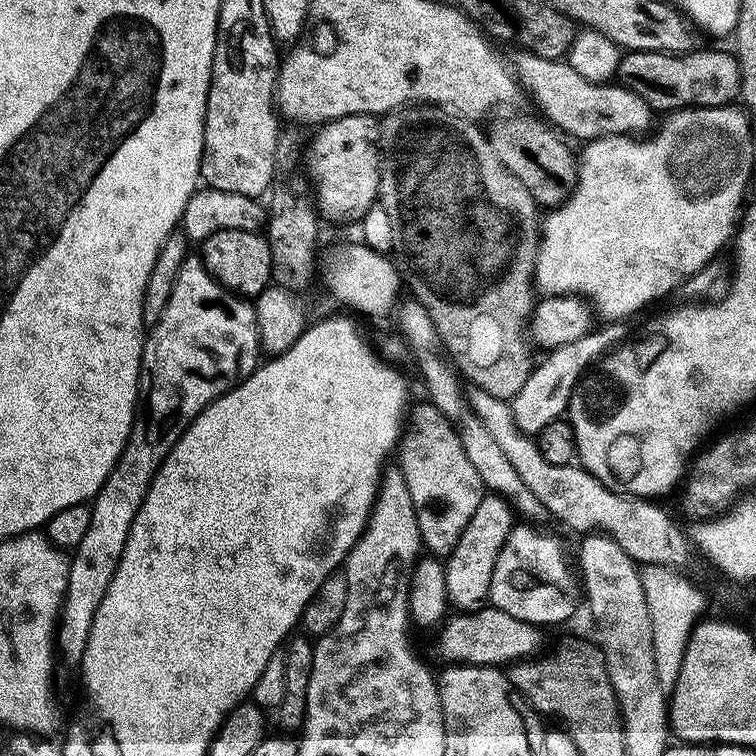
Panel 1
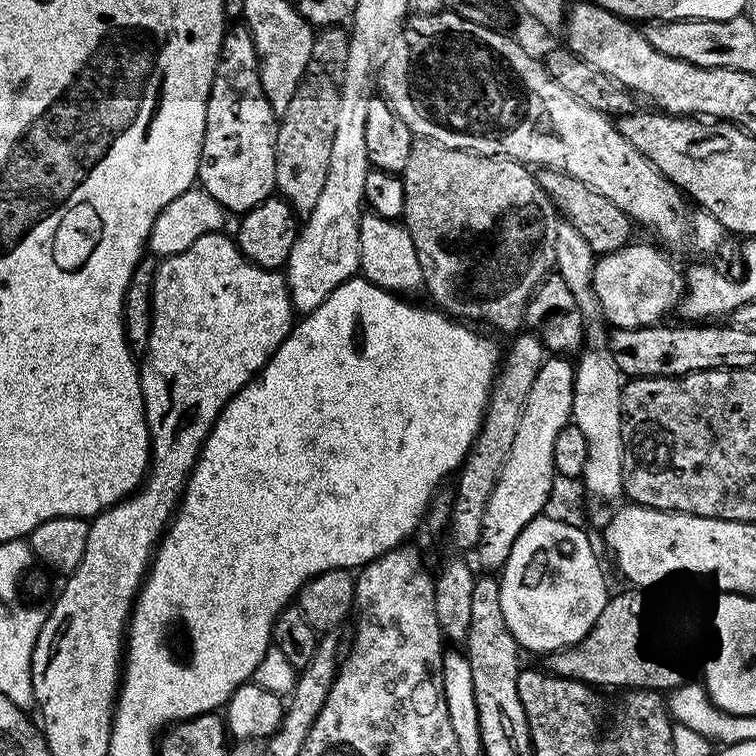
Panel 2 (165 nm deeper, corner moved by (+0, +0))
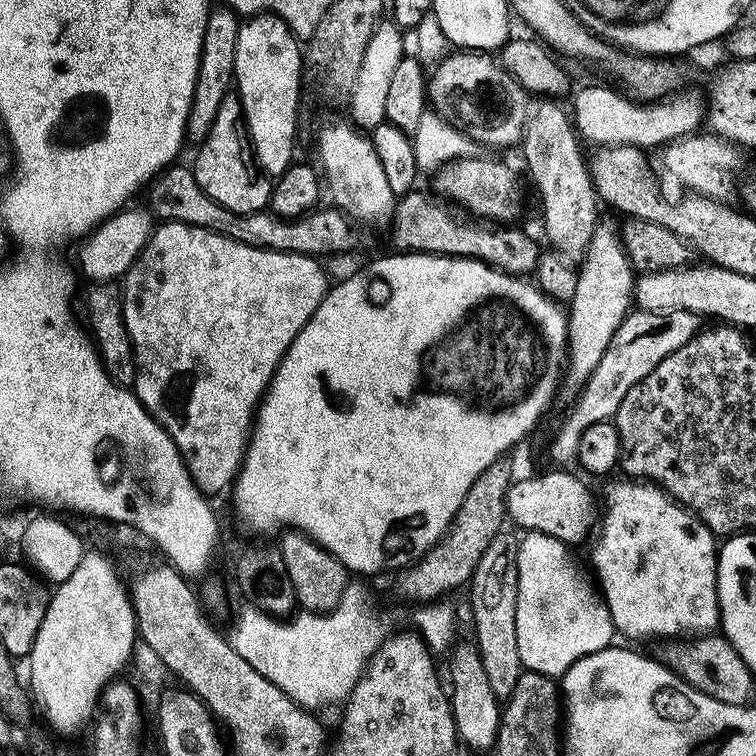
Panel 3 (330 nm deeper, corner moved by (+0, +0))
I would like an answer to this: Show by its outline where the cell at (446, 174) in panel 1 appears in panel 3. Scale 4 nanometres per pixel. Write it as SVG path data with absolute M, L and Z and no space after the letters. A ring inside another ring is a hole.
M458 159L440 165L434 172L435 195L485 222L508 226L519 221L516 219L524 212L524 188L520 185L515 170L500 160L480 159Z

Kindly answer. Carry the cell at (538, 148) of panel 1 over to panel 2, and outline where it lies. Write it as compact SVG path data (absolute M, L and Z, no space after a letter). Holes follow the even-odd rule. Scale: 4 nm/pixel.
M540 168L535 173L535 177L538 186L542 186L544 193L552 199L557 213L566 218L566 222L570 226L574 226L574 230L578 230L578 234L582 234L582 238L586 238L593 253L616 252L633 239L633 221L628 219L628 215L622 209L614 206L614 202L610 202L610 198L602 198L602 194L590 190L590 186L586 186L586 182L578 182L578 178L568 176L553 168Z

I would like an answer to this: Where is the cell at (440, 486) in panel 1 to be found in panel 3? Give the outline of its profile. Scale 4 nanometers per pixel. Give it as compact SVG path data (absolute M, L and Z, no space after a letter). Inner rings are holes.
M457 643L451 649L450 655L447 657L447 659L449 658L448 678L446 674L447 683L450 685L450 703L456 734L459 743L465 749L468 747L473 748L476 752L484 752L488 748L489 751L496 743L502 706L494 694L494 690L490 690L486 670L482 670L480 651L473 643L459 644ZM450 683L452 683L452 688Z

